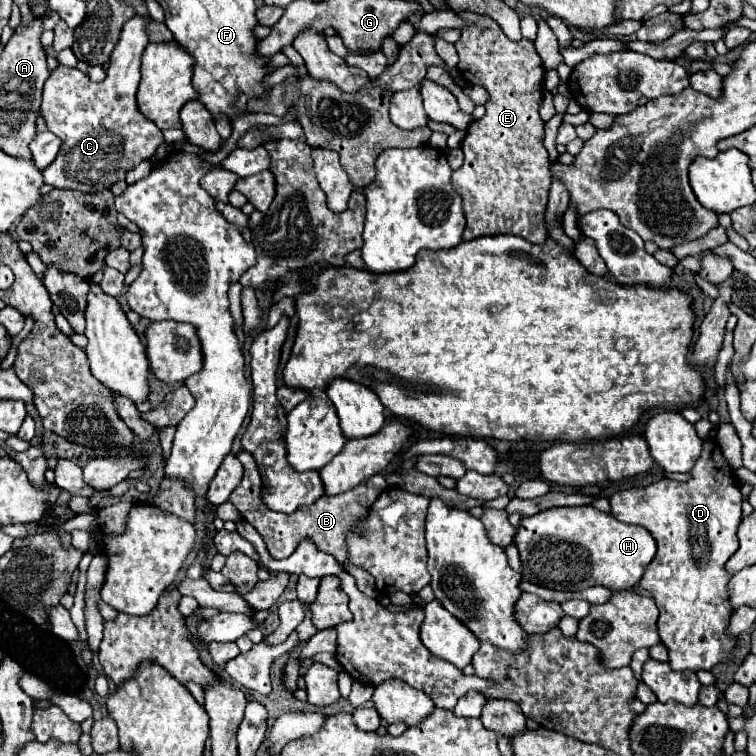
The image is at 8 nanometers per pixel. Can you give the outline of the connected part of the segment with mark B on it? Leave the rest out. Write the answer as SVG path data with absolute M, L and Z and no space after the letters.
M244 450L238 452L236 456L244 464L244 476L242 476L240 484L236 486L236 490L230 494L230 502L238 508L242 518L248 520L260 532L260 536L264 538L266 548L268 548L268 552L270 552L270 556L274 560L288 558L294 552L294 548L298 546L298 542L302 538L310 536L314 540L314 544L322 552L328 552L338 562L344 562L346 560L344 534L348 532L350 526L354 526L360 520L360 516L366 514L366 508L370 508L370 502L374 502L380 496L380 492L388 488L384 476L372 476L366 482L362 482L356 488L352 488L350 492L344 492L344 494L338 494L338 496L320 496L314 504L302 506L294 514L280 514L280 512L268 510L266 504L262 504L262 500L260 500L260 496L262 496L262 482L260 482L258 466L252 460L252 456L248 452L244 452Z

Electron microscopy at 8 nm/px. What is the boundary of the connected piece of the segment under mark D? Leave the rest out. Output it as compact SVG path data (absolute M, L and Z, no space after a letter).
M702 440L702 454L690 472L690 480L676 482L662 478L644 488L630 488L610 496L612 514L616 520L626 524L644 526L656 540L658 552L648 564L640 586L644 586L660 610L658 632L666 648L670 650L668 664L674 670L712 670L718 662L724 662L730 656L730 650L736 644L736 638L726 636L726 624L732 616L730 604L726 604L726 584L730 574L724 570L726 560L738 550L736 530L742 520L740 510L742 494L734 478L734 470L722 454L722 448L716 440Z

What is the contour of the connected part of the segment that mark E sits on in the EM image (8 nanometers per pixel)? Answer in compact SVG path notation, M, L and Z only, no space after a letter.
M458 12L458 16L466 20L468 26L460 30L460 40L456 42L456 50L460 58L456 68L466 84L482 86L488 92L486 114L468 126L466 136L462 140L464 164L452 172L452 186L462 196L462 210L466 216L464 240L490 236L490 234L514 234L532 244L544 244L548 238L544 226L544 210L546 210L552 178L550 178L548 152L542 144L544 122L538 114L538 104L542 98L542 80L544 80L542 60L532 40L528 38L522 38L518 42L510 40L494 18L476 12Z

